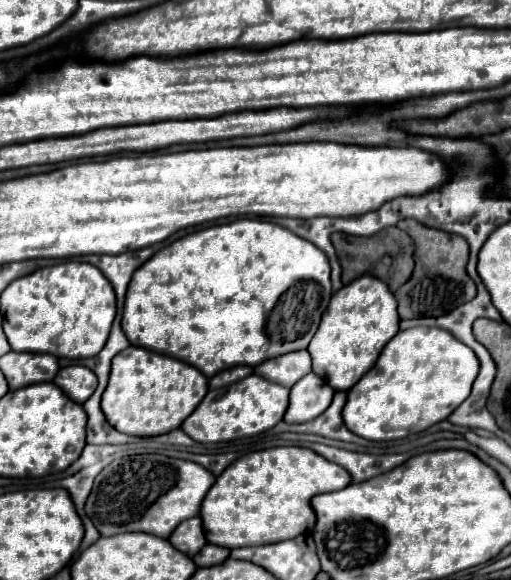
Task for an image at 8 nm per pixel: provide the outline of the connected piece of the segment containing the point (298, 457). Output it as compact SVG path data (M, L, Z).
M273 447L263 449L255 453L247 453L239 459L235 459L213 483L213 487L207 491L199 517L203 521L205 539L211 545L235 549L235 547L249 547L249 545L265 545L265 543L277 543L283 539L293 539L295 535L307 533L315 527L315 513L309 505L313 495L339 491L351 483L347 471L335 463L327 463L321 455L315 455L311 449L303 447Z

